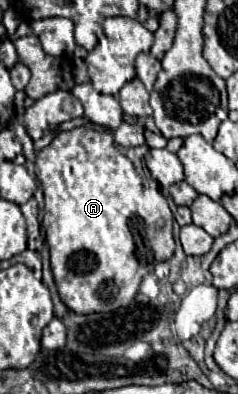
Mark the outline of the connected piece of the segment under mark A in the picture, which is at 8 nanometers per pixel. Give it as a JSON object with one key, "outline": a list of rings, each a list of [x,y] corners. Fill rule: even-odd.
{"outline":[[[76,127],[72,131],[62,131],[48,147],[40,149],[36,153],[36,169],[34,169],[34,173],[36,173],[36,179],[40,181],[44,193],[44,218],[41,225],[44,227],[45,240],[48,243],[50,261],[52,261],[52,271],[54,271],[56,287],[58,287],[58,293],[60,293],[62,301],[74,313],[80,313],[80,315],[100,313],[100,311],[106,313],[106,311],[114,311],[118,307],[126,307],[134,299],[134,295],[138,293],[138,285],[140,285],[142,277],[154,269],[154,263],[158,259],[170,259],[172,253],[174,253],[174,237],[172,237],[174,217],[172,217],[172,211],[168,207],[166,197],[160,191],[160,185],[154,179],[140,179],[140,175],[136,173],[132,161],[124,155],[124,151],[120,147],[114,147],[112,133],[96,131],[96,129],[90,129],[90,127]],[[160,219],[162,219],[164,227],[156,227],[156,223]]]}

